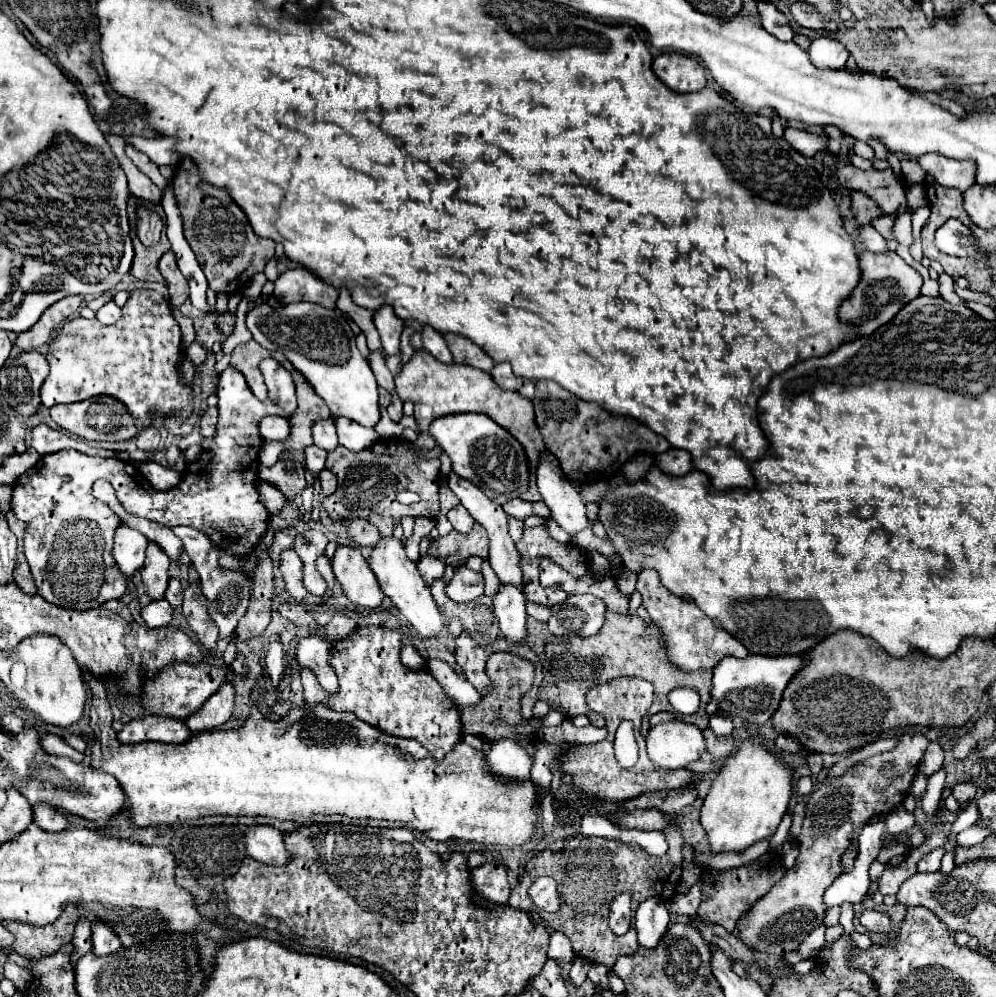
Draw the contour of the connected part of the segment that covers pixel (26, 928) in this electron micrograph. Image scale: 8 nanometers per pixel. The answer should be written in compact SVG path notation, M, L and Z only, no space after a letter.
M68 904L62 916L46 926L30 926L16 921L4 920L6 928L16 936L14 952L24 958L42 958L58 952L60 946L72 942L74 934L74 906Z

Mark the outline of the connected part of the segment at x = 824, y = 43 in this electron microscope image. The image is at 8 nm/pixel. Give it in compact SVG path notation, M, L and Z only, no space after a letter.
M818 36L816 40L812 40L808 54L812 56L812 62L816 62L816 66L836 68L836 70L840 66L846 66L848 58L848 50L844 48L844 44L840 44L832 36Z

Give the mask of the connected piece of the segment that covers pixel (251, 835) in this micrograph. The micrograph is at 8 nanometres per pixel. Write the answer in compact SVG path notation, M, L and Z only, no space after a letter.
M248 826L242 834L242 844L248 856L258 862L282 866L282 862L288 860L288 852L282 844L282 834L272 826Z

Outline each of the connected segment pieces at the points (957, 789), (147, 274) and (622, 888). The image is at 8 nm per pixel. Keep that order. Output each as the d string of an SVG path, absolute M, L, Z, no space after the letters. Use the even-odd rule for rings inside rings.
M968 782L956 784L956 786L952 788L952 796L954 796L960 804L968 804L968 802L972 802L972 800L976 798L976 786L974 786L974 784L968 784Z
M166 230L164 236L160 238L160 242L156 246L142 246L138 242L134 242L134 260L132 260L132 268L130 274L136 280L152 280L152 282L164 282L164 278L158 272L158 260L160 256L170 250L170 242L166 238Z
M668 824L666 830L666 840L668 840L668 852L664 856L648 856L644 848L638 844L622 844L618 840L602 840L598 836L584 836L578 834L578 846L568 850L542 850L536 856L532 856L524 868L524 876L518 878L516 886L512 888L508 904L512 908L520 908L526 912L536 912L552 930L560 930L568 936L572 942L572 948L578 956L588 958L590 962L602 962L608 968L614 966L618 956L624 954L634 954L638 948L636 940L636 929L634 926L634 916L638 904L642 898L648 898L652 894L661 894L665 900L671 899L676 894L676 884L680 882L680 872L682 872L682 852L684 852L684 836L678 830L678 826ZM538 876L552 876L558 884L558 898L560 898L560 910L558 912L544 912L534 902L528 898L528 886L538 878ZM630 892L632 894L631 908L632 921L630 928L622 936L616 936L608 928L608 918L602 918L614 896Z

